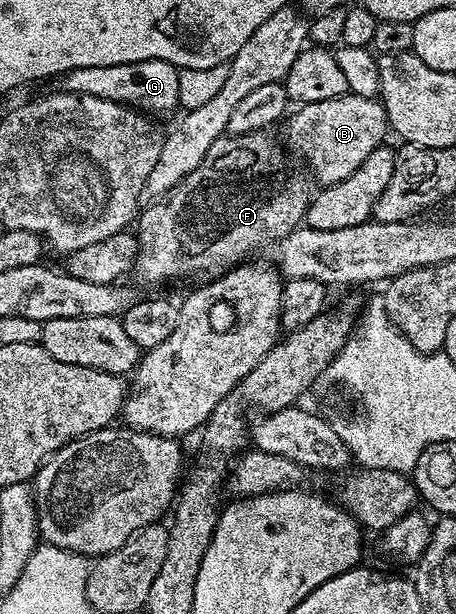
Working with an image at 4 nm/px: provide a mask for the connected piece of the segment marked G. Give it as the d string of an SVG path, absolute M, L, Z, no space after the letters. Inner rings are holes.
M158 59L75 69L65 72L63 82L64 90L124 103L142 113L152 113L154 116L161 115L164 111L178 110L179 107L179 70L167 61Z

